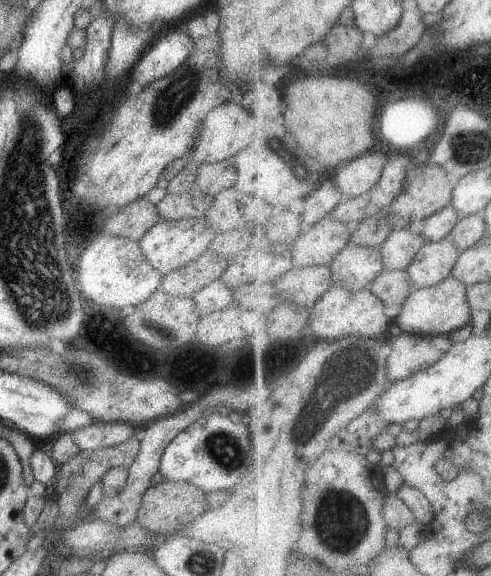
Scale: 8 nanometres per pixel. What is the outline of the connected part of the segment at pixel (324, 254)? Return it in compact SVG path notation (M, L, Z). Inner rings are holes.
M330 215L312 231L304 233L296 243L294 247L296 267L332 265L338 259L338 255L350 245L350 241L352 241L350 225Z

